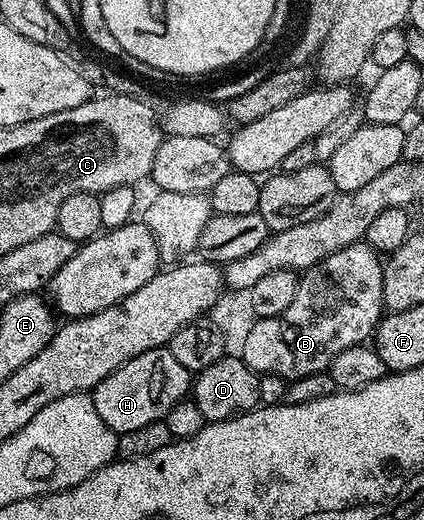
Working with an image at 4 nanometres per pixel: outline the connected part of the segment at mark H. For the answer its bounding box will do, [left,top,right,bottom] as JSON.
[92,347,192,435]

